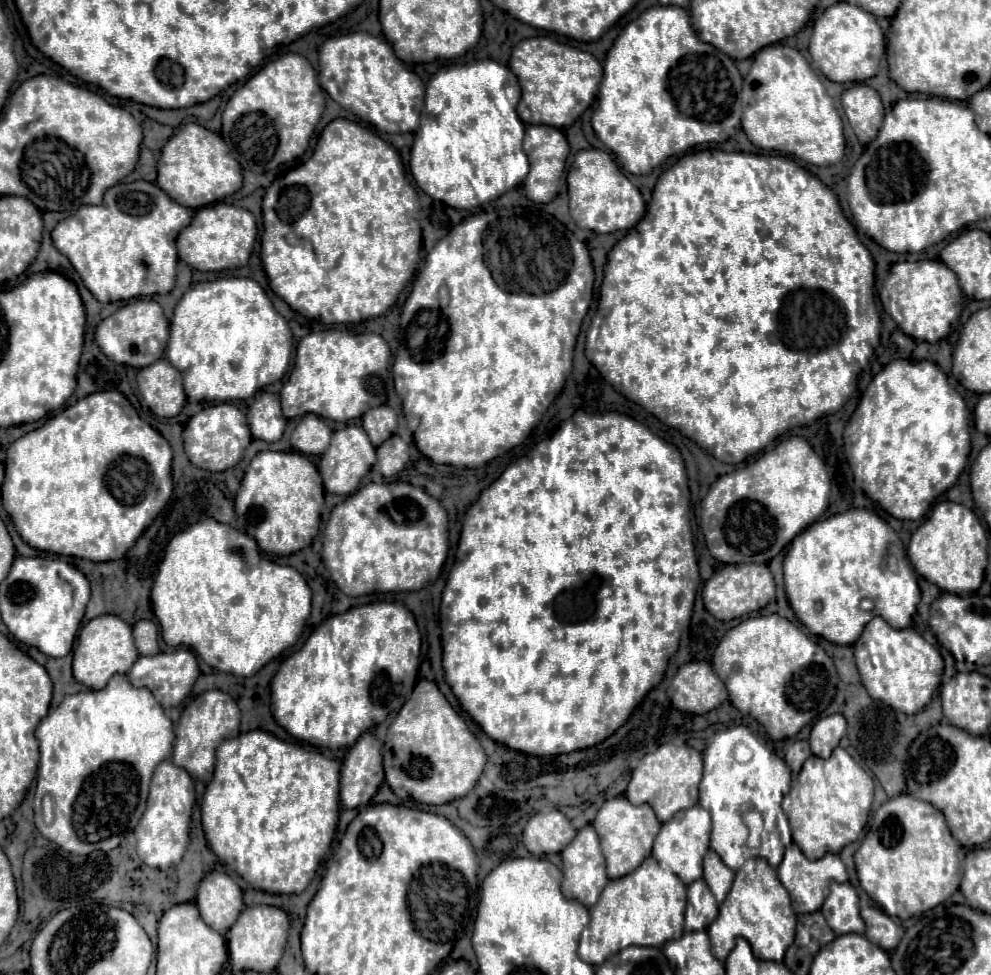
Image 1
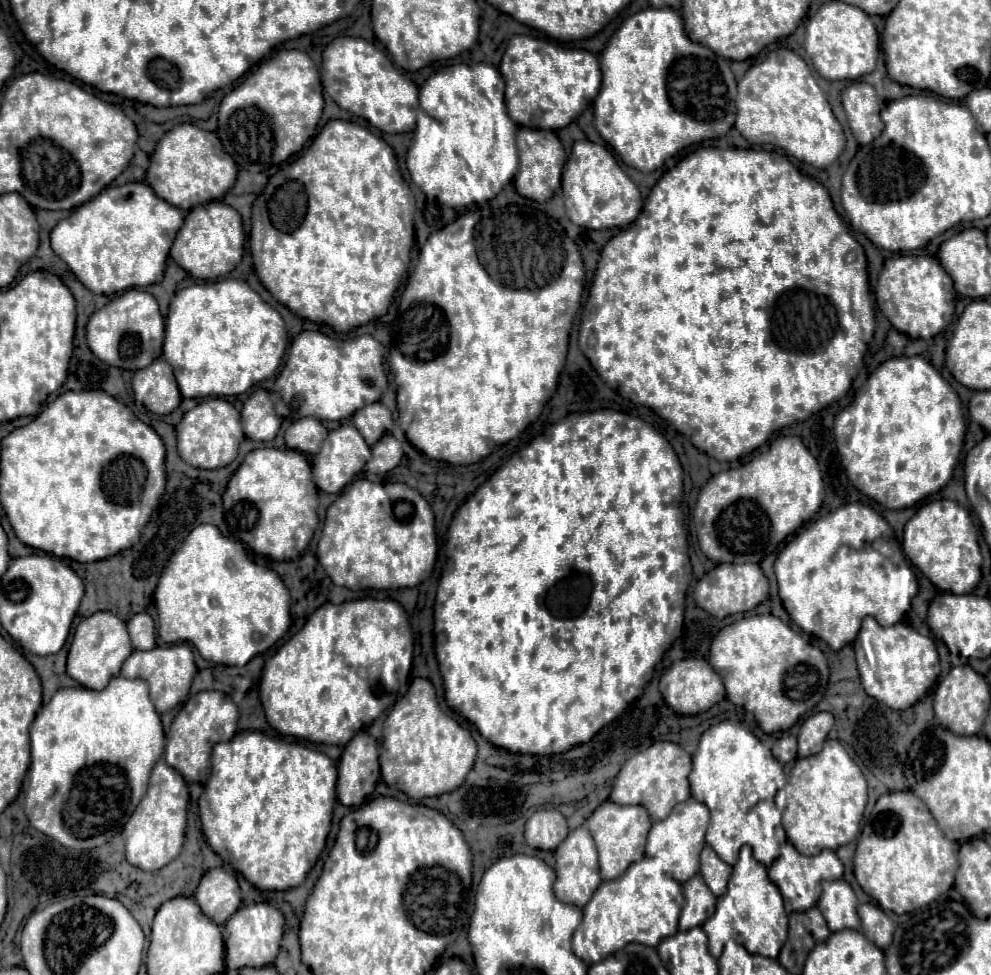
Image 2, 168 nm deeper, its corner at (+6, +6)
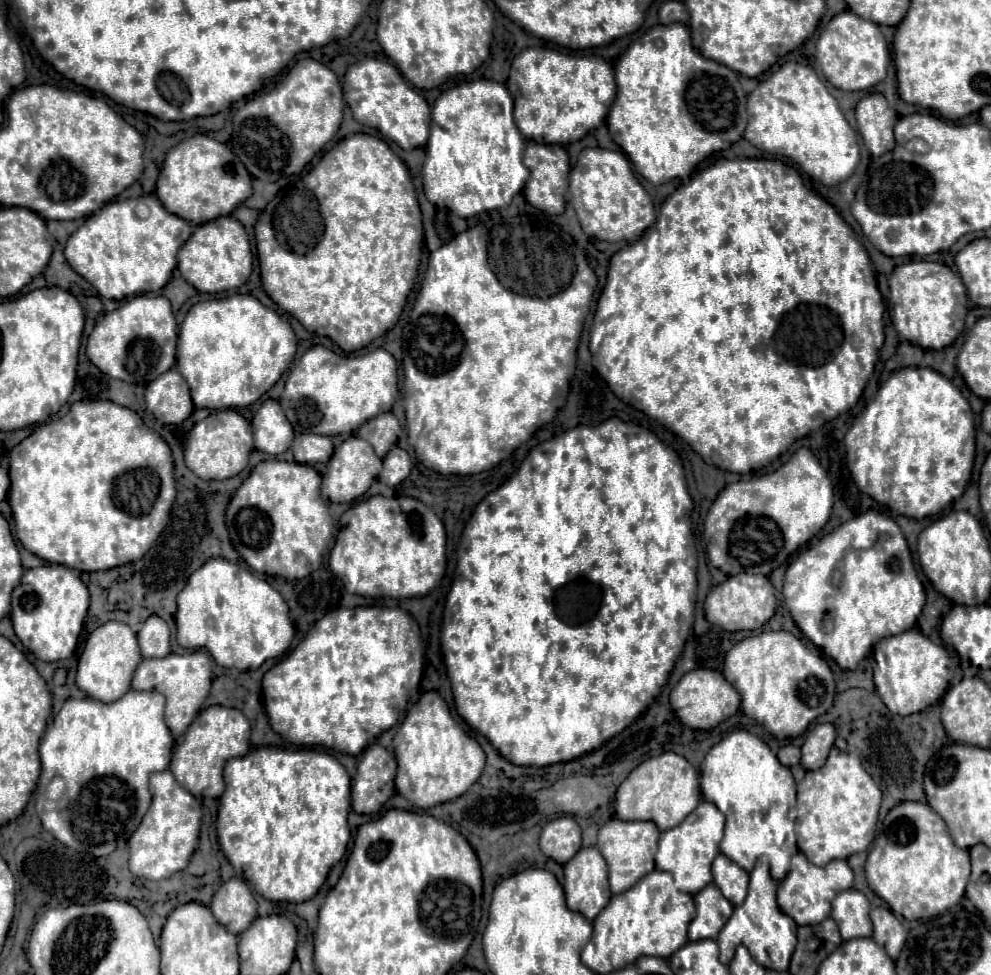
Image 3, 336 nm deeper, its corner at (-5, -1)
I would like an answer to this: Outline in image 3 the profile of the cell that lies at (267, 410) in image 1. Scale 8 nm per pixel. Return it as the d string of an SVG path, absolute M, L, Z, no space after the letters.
M267 399L251 419L255 449L269 455L279 455L289 449L293 441L293 427L283 415L279 401Z

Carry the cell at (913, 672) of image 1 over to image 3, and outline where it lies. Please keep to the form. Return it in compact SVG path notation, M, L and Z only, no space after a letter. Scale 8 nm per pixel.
M909 629L899 635L883 637L871 655L875 690L887 709L901 717L923 711L944 696L951 674L951 660L945 647L935 645L919 629Z

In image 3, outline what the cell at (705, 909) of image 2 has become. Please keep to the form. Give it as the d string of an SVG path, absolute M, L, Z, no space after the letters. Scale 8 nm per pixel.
M709 883L693 899L695 899L697 915L689 925L689 941L715 939L723 923L727 923L727 919L731 917L733 911L731 901L727 901L713 883Z

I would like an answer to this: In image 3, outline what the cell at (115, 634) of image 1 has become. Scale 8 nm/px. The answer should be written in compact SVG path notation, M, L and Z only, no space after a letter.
M107 621L105 625L97 627L85 643L77 667L77 685L89 697L103 703L113 703L115 699L121 699L129 691L133 671L141 663L141 659L143 657L137 645L137 635L125 623Z

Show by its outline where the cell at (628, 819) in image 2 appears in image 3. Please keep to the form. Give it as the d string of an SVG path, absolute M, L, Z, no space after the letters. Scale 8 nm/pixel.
M609 819L597 837L597 849L607 861L609 867L609 885L613 893L623 893L627 887L633 887L643 875L655 869L655 851L659 841L659 829L653 821L623 821L623 819Z

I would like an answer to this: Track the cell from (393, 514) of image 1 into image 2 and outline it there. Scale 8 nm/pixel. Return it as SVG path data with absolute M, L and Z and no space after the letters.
M356 480L328 508L326 522L322 528L322 538L318 542L317 557L336 586L344 586L350 590L368 590L368 588L398 590L398 588L412 588L430 574L430 564L434 566L438 550L432 508L420 496L420 492L404 484L398 486L392 484L390 490L392 492L388 492L384 484Z

